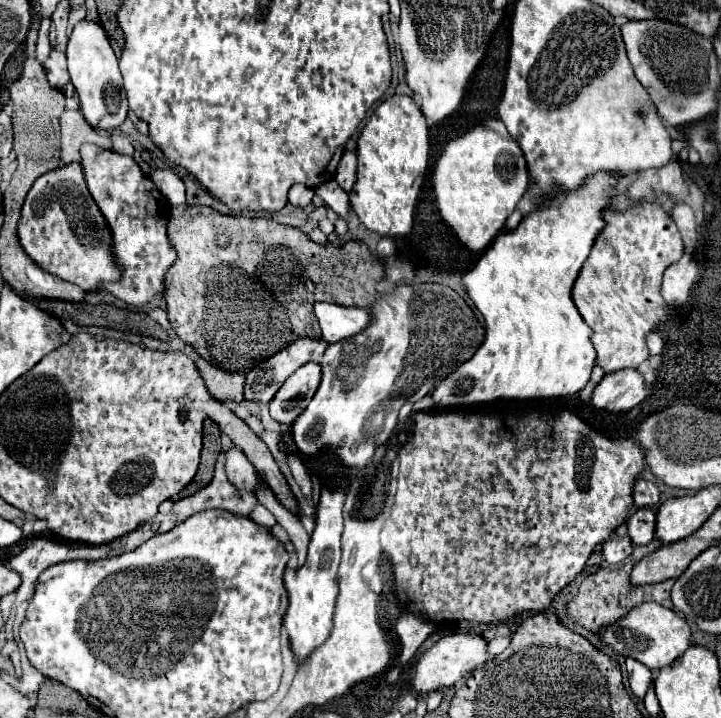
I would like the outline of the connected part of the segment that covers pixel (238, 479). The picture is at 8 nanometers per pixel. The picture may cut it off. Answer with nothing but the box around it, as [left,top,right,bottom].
[225,445,259,491]

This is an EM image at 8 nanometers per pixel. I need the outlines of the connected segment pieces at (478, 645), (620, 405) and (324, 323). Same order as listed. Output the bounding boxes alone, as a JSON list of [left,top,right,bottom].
[[411,633,487,693],[591,369,647,413],[313,301,369,343]]

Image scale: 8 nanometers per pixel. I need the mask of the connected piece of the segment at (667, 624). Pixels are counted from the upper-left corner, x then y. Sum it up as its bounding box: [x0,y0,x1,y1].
[599,601,691,671]

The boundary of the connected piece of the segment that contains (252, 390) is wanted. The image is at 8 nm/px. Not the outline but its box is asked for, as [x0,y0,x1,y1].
[245,339,327,403]

